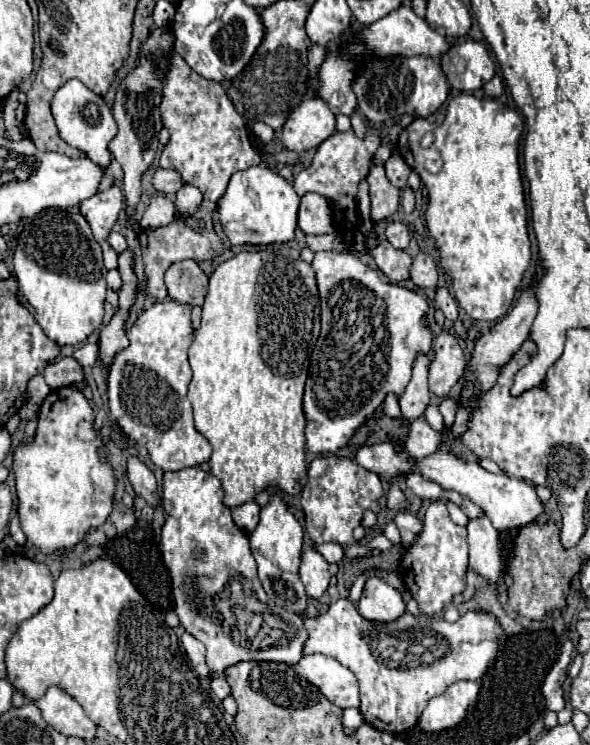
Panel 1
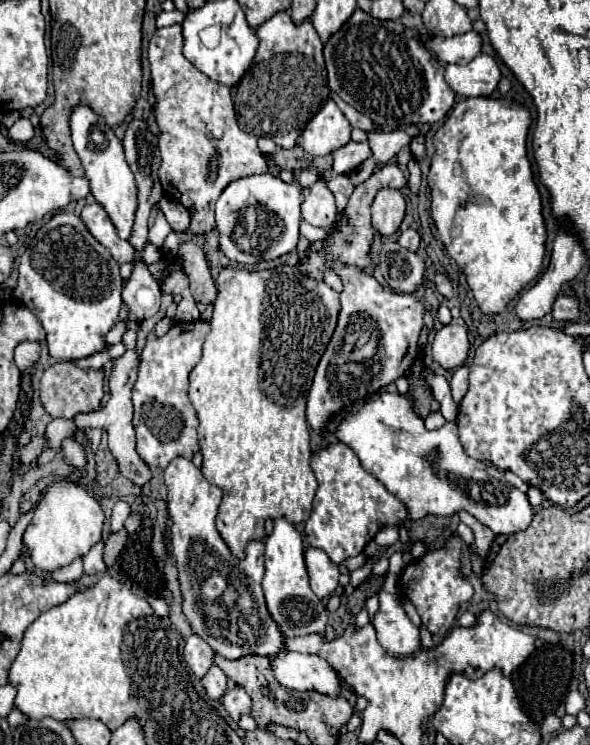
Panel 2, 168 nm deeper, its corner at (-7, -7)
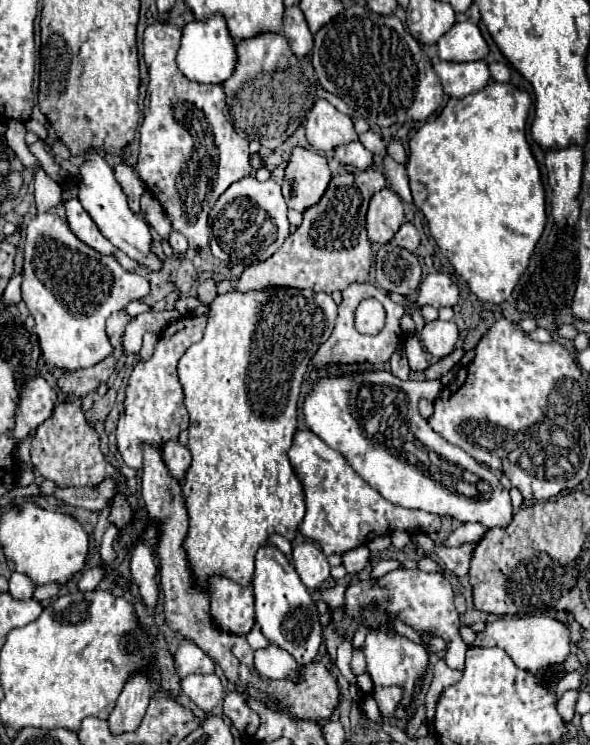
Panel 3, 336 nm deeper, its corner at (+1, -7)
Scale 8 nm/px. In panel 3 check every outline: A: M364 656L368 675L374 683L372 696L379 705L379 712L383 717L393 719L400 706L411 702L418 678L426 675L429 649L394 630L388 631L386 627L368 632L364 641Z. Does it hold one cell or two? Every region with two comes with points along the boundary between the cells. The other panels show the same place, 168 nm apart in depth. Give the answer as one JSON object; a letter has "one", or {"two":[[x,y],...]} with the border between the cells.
{"A":{"two":[[374,686],[397,685],[401,687],[403,689],[401,705]]}}

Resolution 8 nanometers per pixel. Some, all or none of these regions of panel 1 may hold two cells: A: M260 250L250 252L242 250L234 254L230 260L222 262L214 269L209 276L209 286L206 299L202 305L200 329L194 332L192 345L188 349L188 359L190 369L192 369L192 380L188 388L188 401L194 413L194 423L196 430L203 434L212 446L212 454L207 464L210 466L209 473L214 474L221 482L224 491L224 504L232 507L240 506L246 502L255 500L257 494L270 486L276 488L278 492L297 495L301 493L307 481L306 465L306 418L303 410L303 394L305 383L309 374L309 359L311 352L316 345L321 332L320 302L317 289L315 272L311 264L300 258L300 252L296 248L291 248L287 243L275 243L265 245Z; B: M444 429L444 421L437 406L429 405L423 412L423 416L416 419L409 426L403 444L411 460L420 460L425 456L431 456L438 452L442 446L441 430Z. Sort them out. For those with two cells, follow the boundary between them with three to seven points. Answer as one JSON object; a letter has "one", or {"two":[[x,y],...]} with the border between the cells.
{"A":"one","B":{"two":[[420,417],[435,431],[440,432]]}}

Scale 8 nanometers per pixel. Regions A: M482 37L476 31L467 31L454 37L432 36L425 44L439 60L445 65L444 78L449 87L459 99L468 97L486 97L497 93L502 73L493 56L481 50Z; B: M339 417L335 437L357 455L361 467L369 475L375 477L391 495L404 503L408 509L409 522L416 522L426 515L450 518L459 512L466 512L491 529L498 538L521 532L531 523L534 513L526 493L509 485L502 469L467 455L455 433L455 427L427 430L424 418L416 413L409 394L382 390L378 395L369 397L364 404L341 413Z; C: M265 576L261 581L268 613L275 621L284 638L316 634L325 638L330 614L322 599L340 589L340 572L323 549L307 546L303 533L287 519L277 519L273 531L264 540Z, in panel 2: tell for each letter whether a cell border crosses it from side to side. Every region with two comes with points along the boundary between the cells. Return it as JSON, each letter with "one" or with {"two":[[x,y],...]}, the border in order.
{"A":{"two":[[482,52],[464,64],[447,63],[445,65]]},"B":"one","C":{"two":[[305,546],[303,558],[309,586],[321,599]]}}

